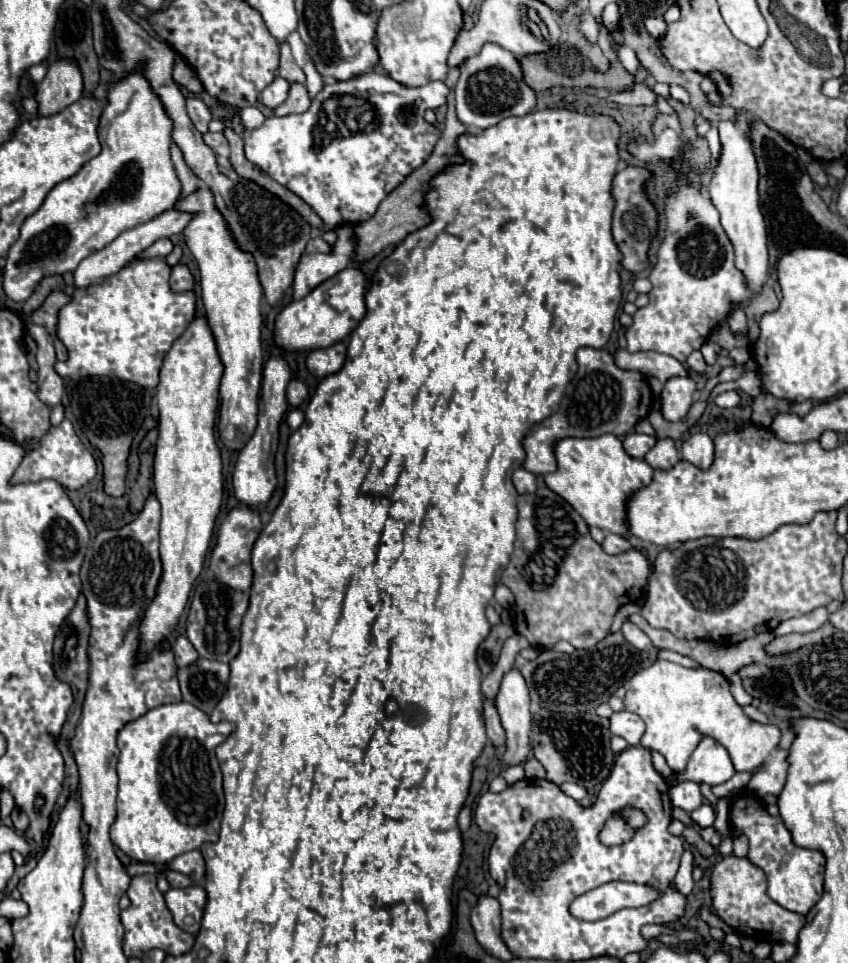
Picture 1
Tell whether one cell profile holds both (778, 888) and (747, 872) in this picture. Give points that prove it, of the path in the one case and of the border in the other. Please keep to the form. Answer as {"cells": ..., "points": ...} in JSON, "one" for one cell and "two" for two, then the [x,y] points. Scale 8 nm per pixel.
{"cells":"two","points":[[748,856],[749,860],[755,866],[759,866],[767,875],[768,885],[766,887],[769,898],[785,908],[785,910],[793,912]]}

